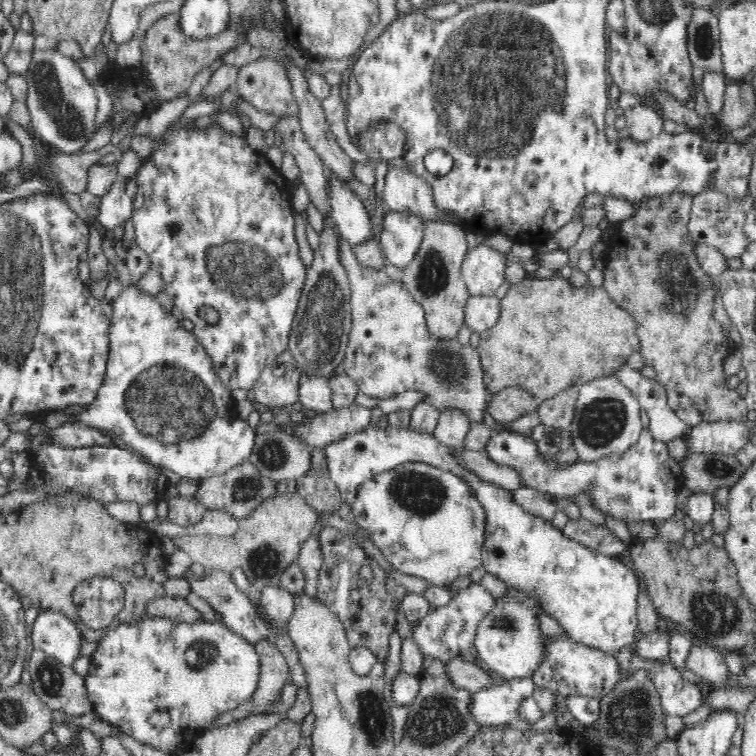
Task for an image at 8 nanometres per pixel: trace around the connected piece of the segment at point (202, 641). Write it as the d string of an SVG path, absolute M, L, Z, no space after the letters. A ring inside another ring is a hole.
M141 617L135 623L110 626L98 643L85 676L91 710L104 722L121 728L123 733L172 755L178 753L178 746L192 734L204 730L216 712L253 701L259 687L261 658L254 643L218 619L210 622L198 618L175 623L174 620Z

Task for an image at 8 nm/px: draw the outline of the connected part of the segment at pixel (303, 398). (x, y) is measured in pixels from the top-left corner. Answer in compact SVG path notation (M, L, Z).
M303 375L299 400L306 410L312 410L317 414L329 413L334 408L328 381L322 377Z

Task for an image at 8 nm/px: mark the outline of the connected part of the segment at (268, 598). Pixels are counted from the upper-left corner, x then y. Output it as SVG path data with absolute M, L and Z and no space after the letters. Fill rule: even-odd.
M277 586L259 588L259 603L265 612L279 624L286 625L295 609L295 598L288 590Z

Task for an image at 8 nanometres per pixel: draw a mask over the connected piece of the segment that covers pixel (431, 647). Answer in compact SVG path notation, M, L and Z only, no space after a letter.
M471 583L465 590L457 591L445 606L430 608L426 616L410 622L407 636L429 660L449 662L454 657L468 656L475 649L475 636L481 620L494 607L495 600L480 583Z

